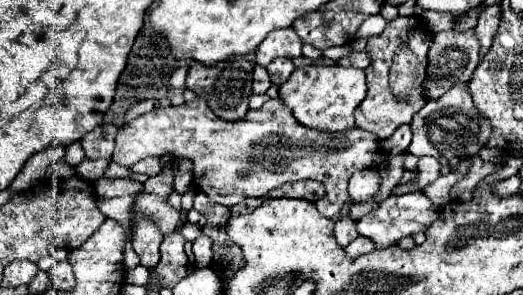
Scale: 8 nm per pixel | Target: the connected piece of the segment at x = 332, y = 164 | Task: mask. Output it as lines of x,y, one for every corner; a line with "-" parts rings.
195,98
181,106
157,108
157,112
147,112
119,128
115,136
113,162
121,166
133,166
147,156
161,156
167,152
171,152
173,156
185,156
193,160
195,188
211,196
211,200
225,206
235,206
245,198
265,196
277,186
283,186
287,182
309,178
319,180
325,186
325,195
315,202
315,206
325,218
335,218
341,212
343,204
349,200
347,194
349,178
359,170
373,168
381,156
385,158
385,154
381,154
381,140
375,138
375,134
367,134
367,130
359,130
357,126
353,126
351,130
343,130
343,134
325,134
323,130
299,126
299,122
295,122
295,116
287,110
287,106
283,106
281,98
267,100
261,110
251,110
247,118
243,118
243,122
235,124
217,118
203,98

